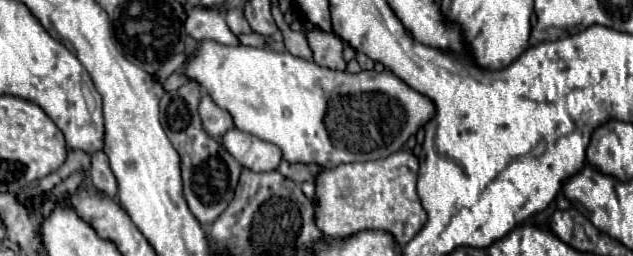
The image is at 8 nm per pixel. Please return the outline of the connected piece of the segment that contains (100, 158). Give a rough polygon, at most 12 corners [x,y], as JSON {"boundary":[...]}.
{"boundary":[[105,152],[91,156],[91,182],[99,192],[117,196],[117,180]]}

